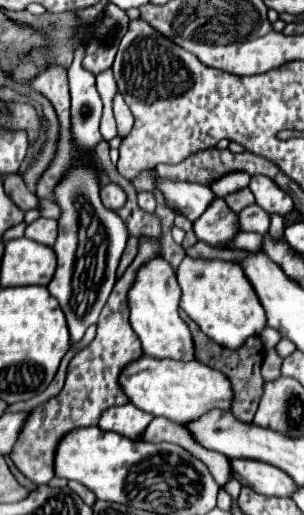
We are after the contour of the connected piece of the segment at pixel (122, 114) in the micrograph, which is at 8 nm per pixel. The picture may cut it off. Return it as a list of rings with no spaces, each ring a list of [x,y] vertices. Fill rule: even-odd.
[[[121,94],[115,96],[113,110],[115,110],[115,120],[117,120],[117,130],[119,130],[117,136],[119,138],[125,138],[131,132],[131,128],[133,128],[133,114],[127,108],[127,104],[123,102],[123,96]]]

